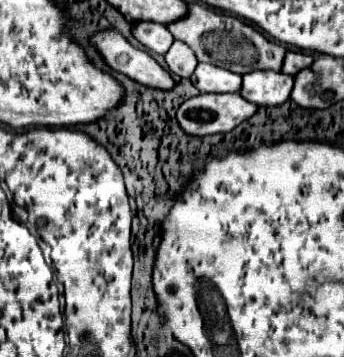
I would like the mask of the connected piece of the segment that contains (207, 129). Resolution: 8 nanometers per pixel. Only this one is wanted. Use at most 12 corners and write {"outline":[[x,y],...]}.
{"outline":[[200,93],[176,109],[188,135],[232,131],[256,113],[240,93]]}

